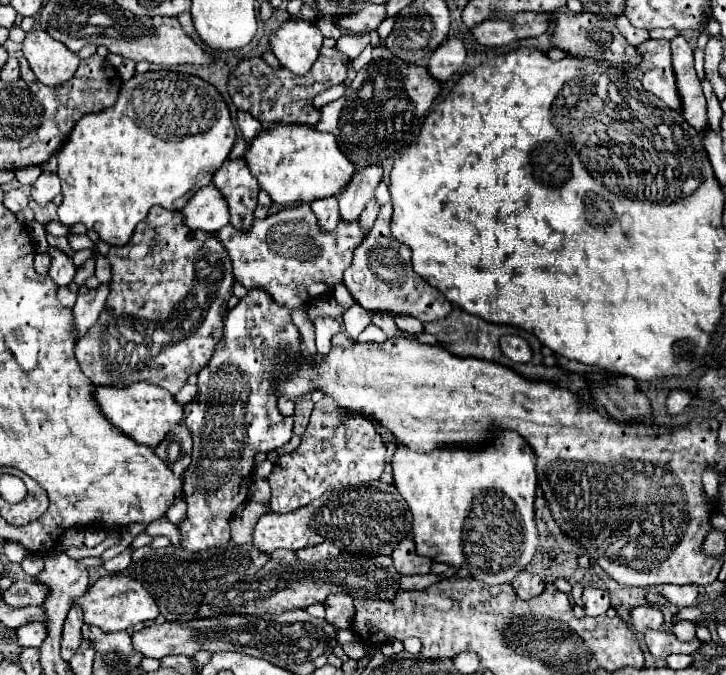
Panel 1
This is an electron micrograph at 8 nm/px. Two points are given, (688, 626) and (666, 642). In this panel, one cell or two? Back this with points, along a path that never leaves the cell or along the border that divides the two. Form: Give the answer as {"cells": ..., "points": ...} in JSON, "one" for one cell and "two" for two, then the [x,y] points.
{"cells":"two","points":[[670,630],[673,632],[673,635],[676,635],[681,641],[692,641],[696,638]]}

